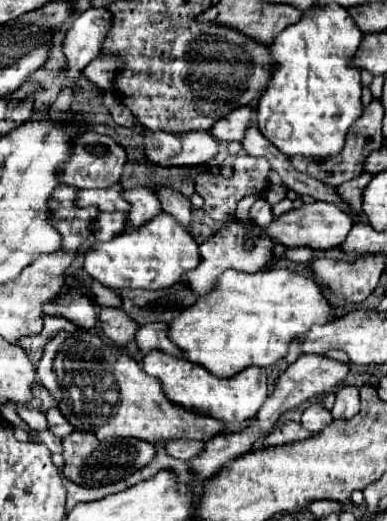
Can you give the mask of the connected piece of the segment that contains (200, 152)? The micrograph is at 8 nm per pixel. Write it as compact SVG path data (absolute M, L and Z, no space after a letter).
M209 130L189 134L147 132L143 136L143 146L147 158L161 166L199 166L219 152L219 142Z

